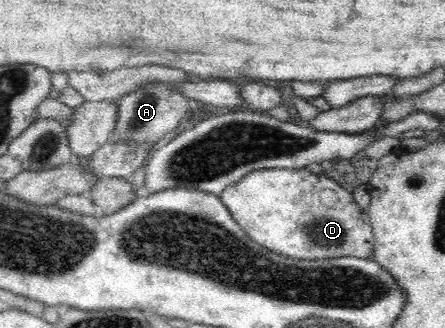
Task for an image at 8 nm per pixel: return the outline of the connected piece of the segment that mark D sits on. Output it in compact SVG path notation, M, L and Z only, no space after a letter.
M307 168L252 171L226 187L220 201L258 245L278 255L301 260L373 255L375 239L369 214L334 179L314 175Z

